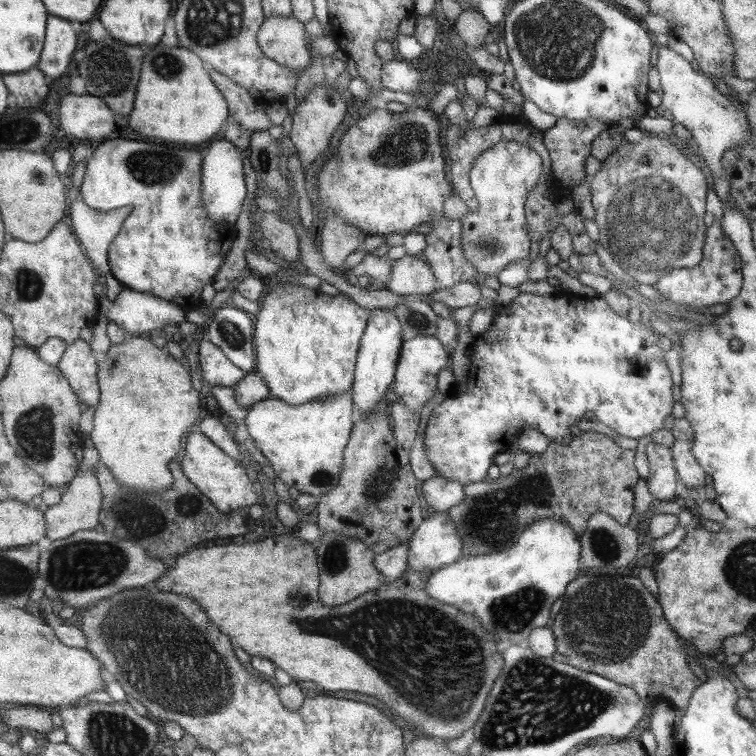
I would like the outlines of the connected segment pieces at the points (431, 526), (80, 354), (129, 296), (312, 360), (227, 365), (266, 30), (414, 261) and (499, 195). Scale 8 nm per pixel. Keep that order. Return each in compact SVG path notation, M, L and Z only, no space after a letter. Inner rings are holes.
M431 511L431 515L427 519L423 519L415 532L410 536L407 542L409 554L407 554L407 566L410 570L421 572L422 570L437 570L445 564L451 564L459 552L461 552L460 537L457 538L457 530L453 522L447 517L445 512Z
M78 339L67 345L56 364L61 374L68 379L68 385L86 407L95 408L95 400L100 400L100 389L95 376L95 360L91 356L89 344Z
M123 289L113 302L103 296L100 307L101 316L113 320L127 334L157 334L164 324L175 324L185 317L185 310L177 305L130 289Z
M283 284L266 290L259 301L259 312L255 315L253 339L255 340L254 372L259 374L271 391L271 397L300 406L315 398L343 394L351 389L355 376L356 356L360 339L365 330L365 309L347 300L346 294L327 296L300 285Z
M207 340L199 342L198 360L200 374L204 382L207 382L211 387L233 387L246 373L240 367L233 366L227 355Z
M293 15L263 19L255 32L255 42L263 55L281 66L303 70L310 54L305 48L305 26Z
M411 255L392 260L385 287L393 295L405 298L427 296L439 288L428 263Z
M513 141L498 142L473 161L468 178L476 195L478 209L468 211L460 219L460 241L465 258L478 278L496 276L509 262L527 258L529 234L524 210L528 195L540 178L540 169L540 156L527 145Z

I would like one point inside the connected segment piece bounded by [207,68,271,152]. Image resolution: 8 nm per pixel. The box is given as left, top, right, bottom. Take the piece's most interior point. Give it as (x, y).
(246, 116)

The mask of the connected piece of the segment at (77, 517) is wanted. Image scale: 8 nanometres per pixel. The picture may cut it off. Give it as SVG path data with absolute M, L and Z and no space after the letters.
M89 440L85 442L83 450L79 450L82 457L81 464L75 478L69 481L69 486L61 489L60 501L45 510L45 522L47 523L46 537L49 540L57 540L70 536L79 530L91 530L98 524L101 506L101 491L99 483L92 475L92 466L99 461L98 452Z

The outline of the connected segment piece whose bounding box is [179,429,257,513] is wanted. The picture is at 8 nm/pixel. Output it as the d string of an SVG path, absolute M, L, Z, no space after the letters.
M197 429L186 435L185 450L179 457L181 470L205 498L212 502L217 510L225 513L248 508L257 502L257 496L249 482L250 471L244 468L236 459L229 458L224 451L214 444L206 435Z

